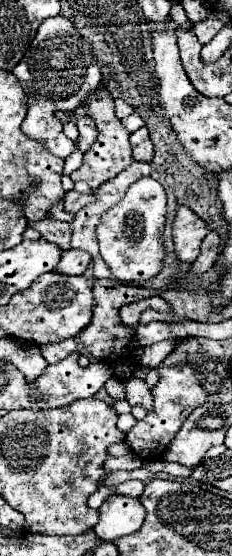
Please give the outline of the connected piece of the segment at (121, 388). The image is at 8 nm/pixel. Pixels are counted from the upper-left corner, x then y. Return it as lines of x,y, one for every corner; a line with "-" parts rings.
110,378
106,384
104,384
104,388
106,388
106,392
108,392
108,396
112,398
112,400
118,400
125,397
125,385
123,383
118,383
116,378

